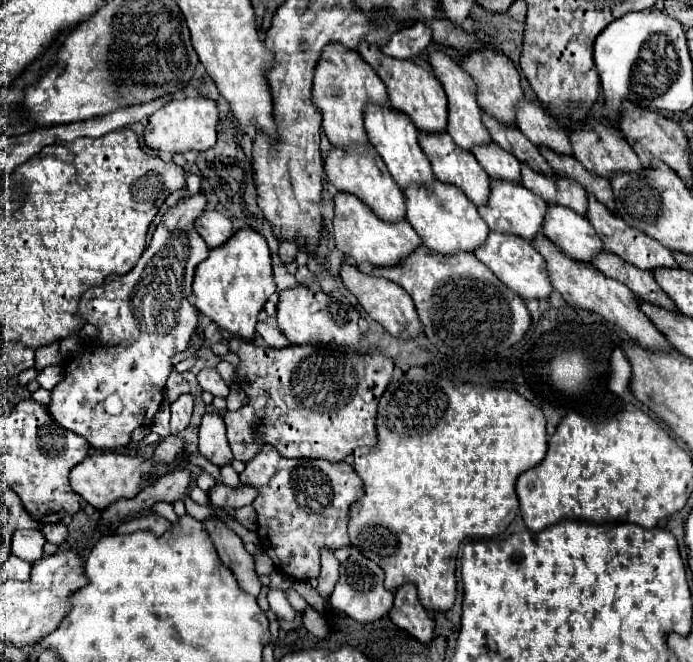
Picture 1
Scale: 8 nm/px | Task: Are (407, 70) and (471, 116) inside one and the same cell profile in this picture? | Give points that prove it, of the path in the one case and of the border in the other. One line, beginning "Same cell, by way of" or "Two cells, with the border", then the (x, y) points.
Two cells, with the border (430, 69), (441, 82), (448, 99), (448, 125), (446, 132)

